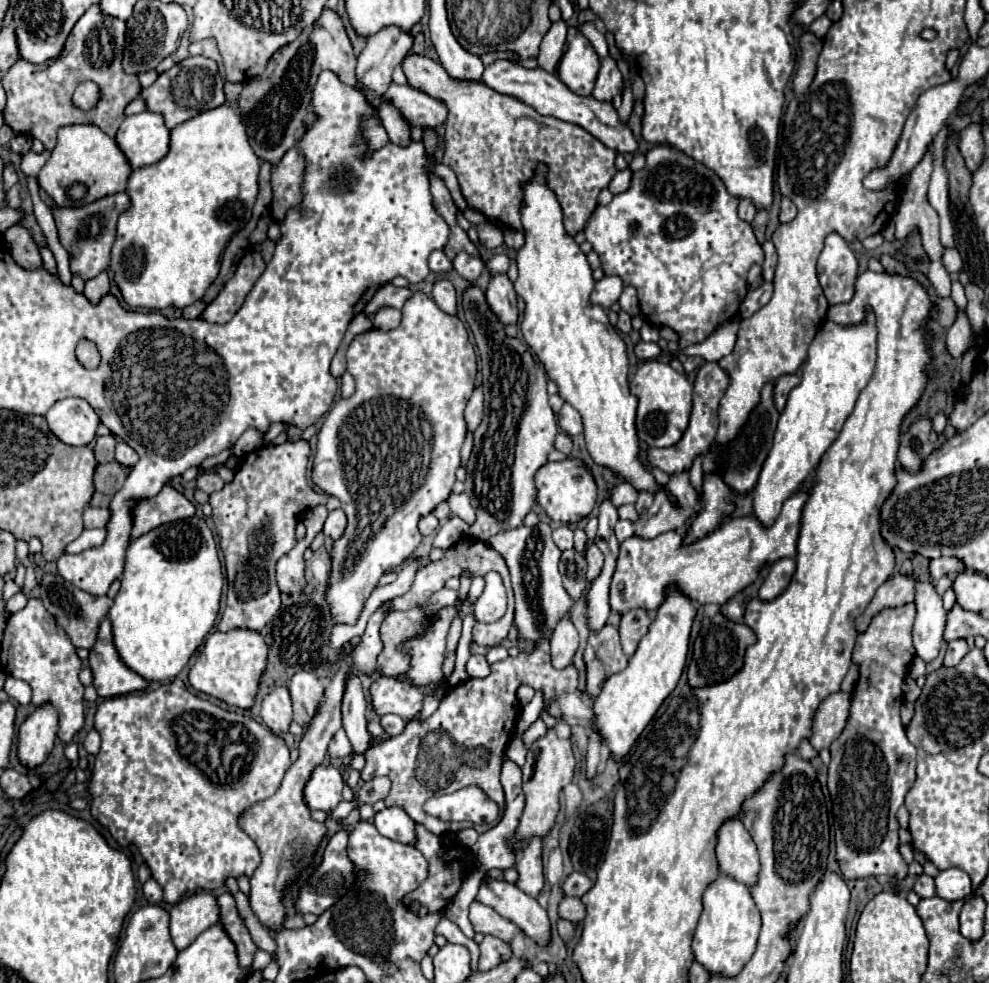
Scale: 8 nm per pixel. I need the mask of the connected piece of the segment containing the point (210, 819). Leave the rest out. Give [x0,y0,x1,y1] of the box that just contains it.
[88,678,292,904]

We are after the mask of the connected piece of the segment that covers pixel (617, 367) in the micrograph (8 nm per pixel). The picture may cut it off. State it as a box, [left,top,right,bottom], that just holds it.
[514,162,660,492]

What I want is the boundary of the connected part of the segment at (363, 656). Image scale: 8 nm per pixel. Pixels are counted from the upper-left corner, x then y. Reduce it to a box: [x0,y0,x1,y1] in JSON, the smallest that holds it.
[352,610,386,672]

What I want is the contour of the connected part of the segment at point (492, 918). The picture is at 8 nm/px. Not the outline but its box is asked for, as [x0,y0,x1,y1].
[470,902,524,942]

